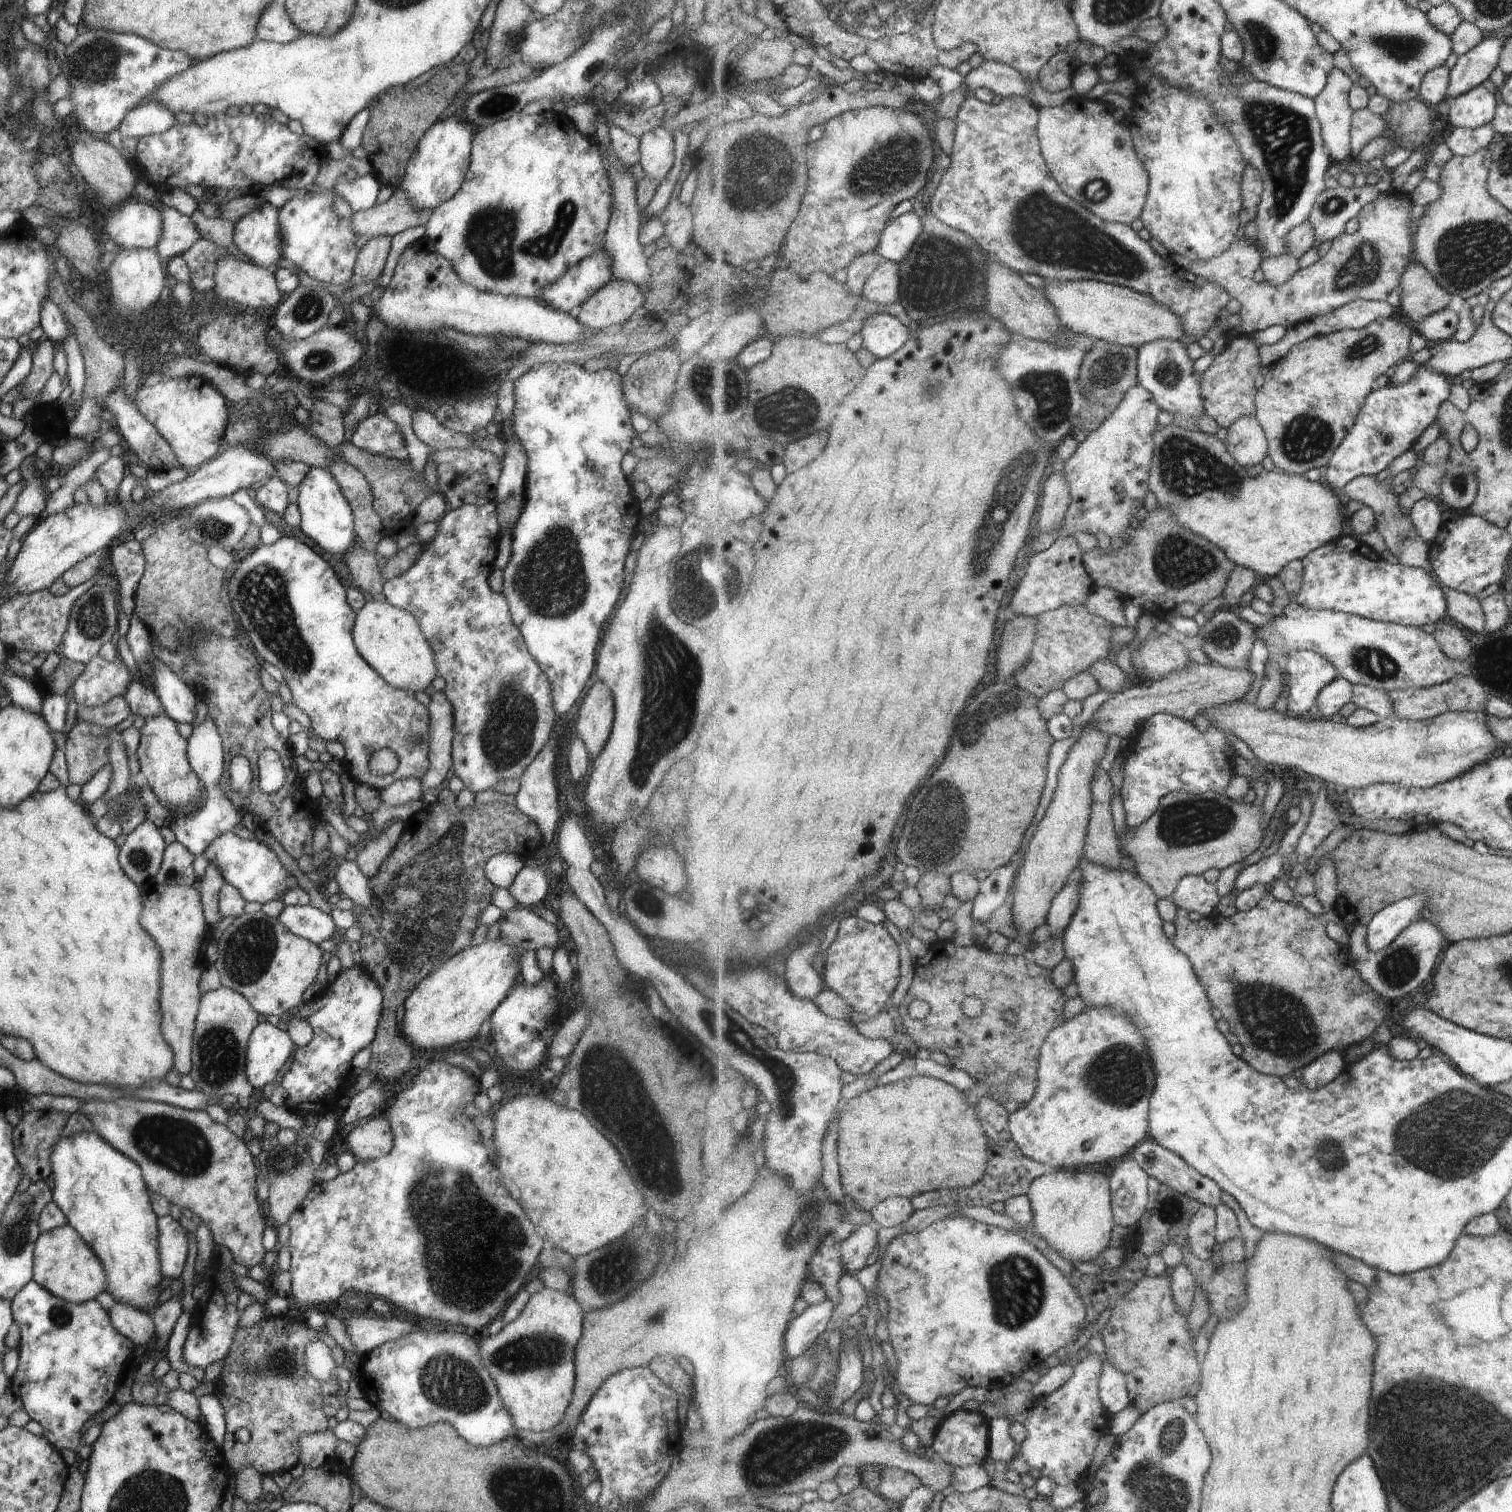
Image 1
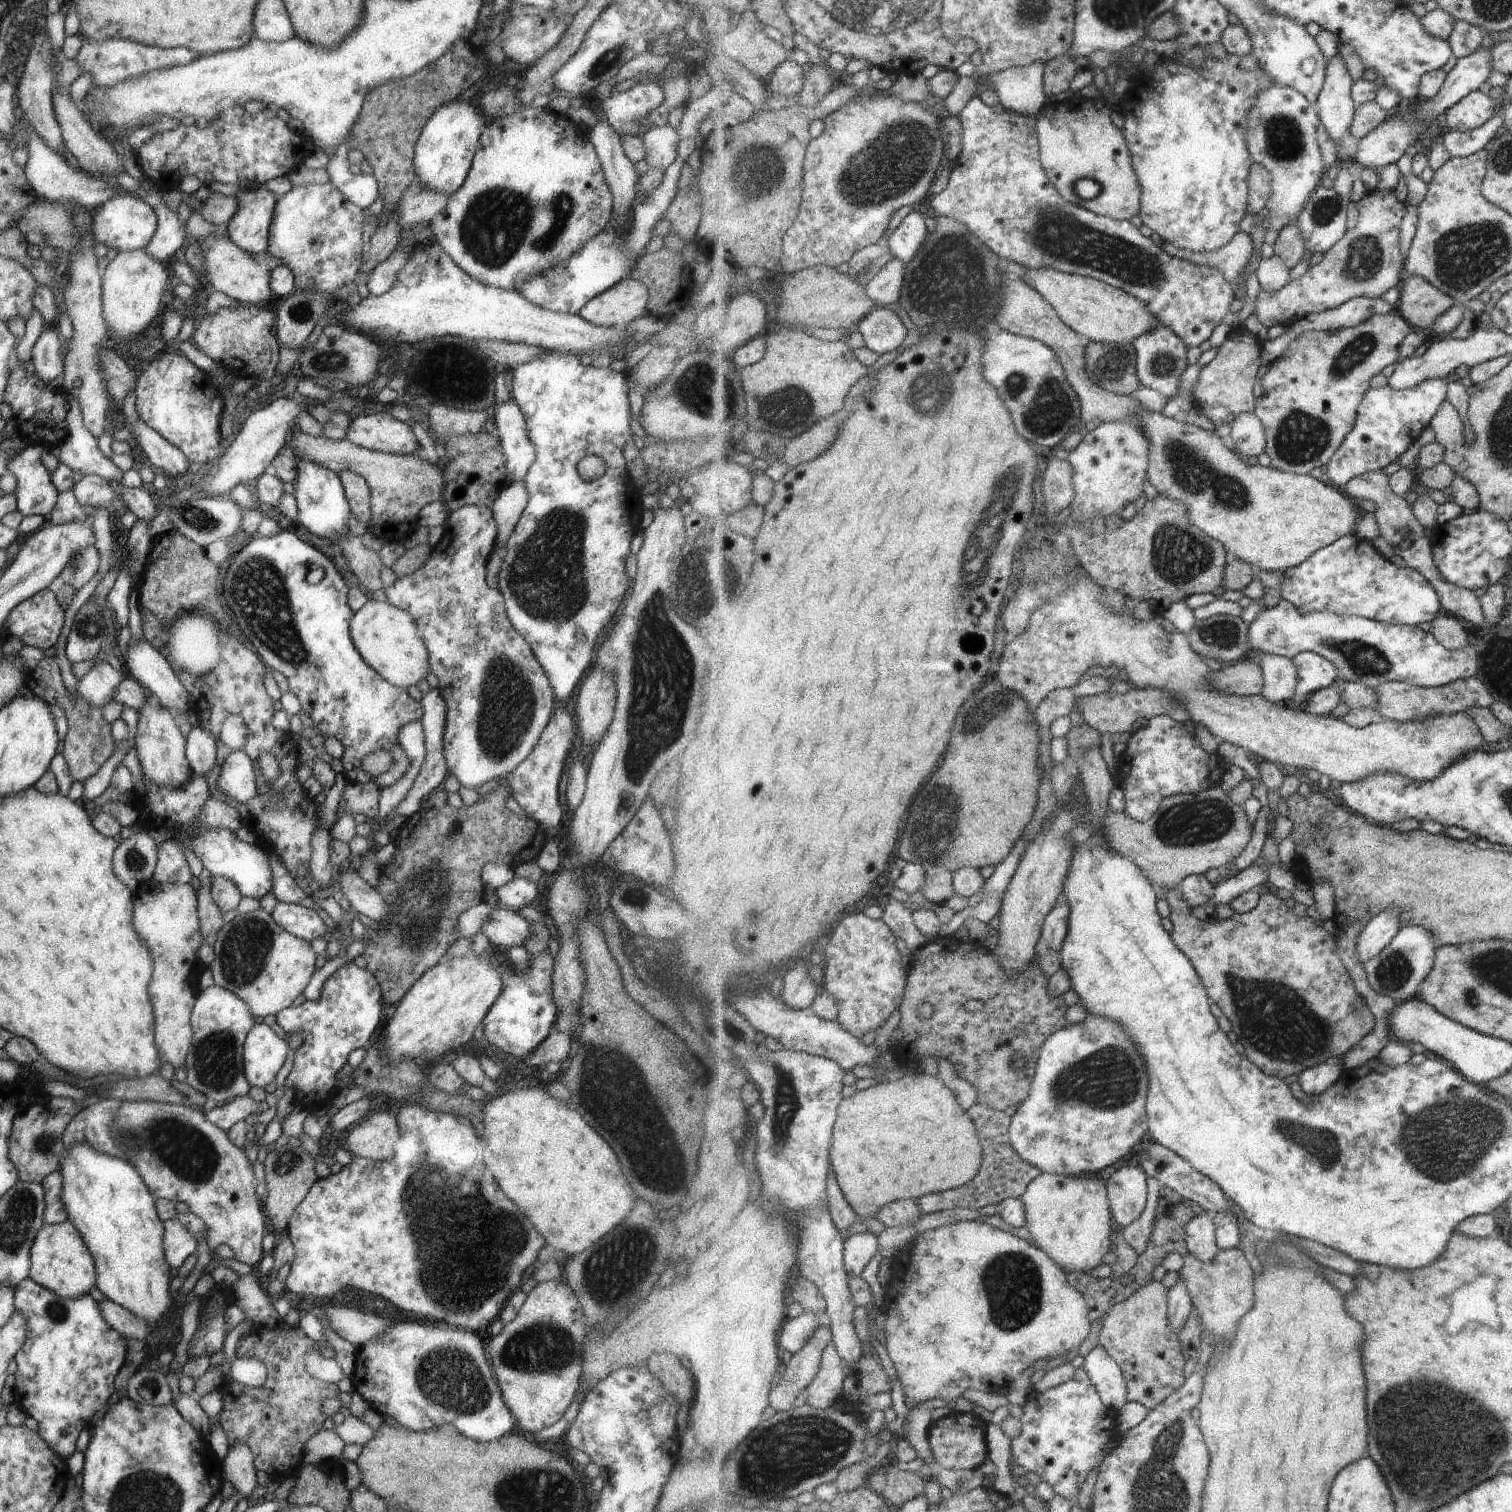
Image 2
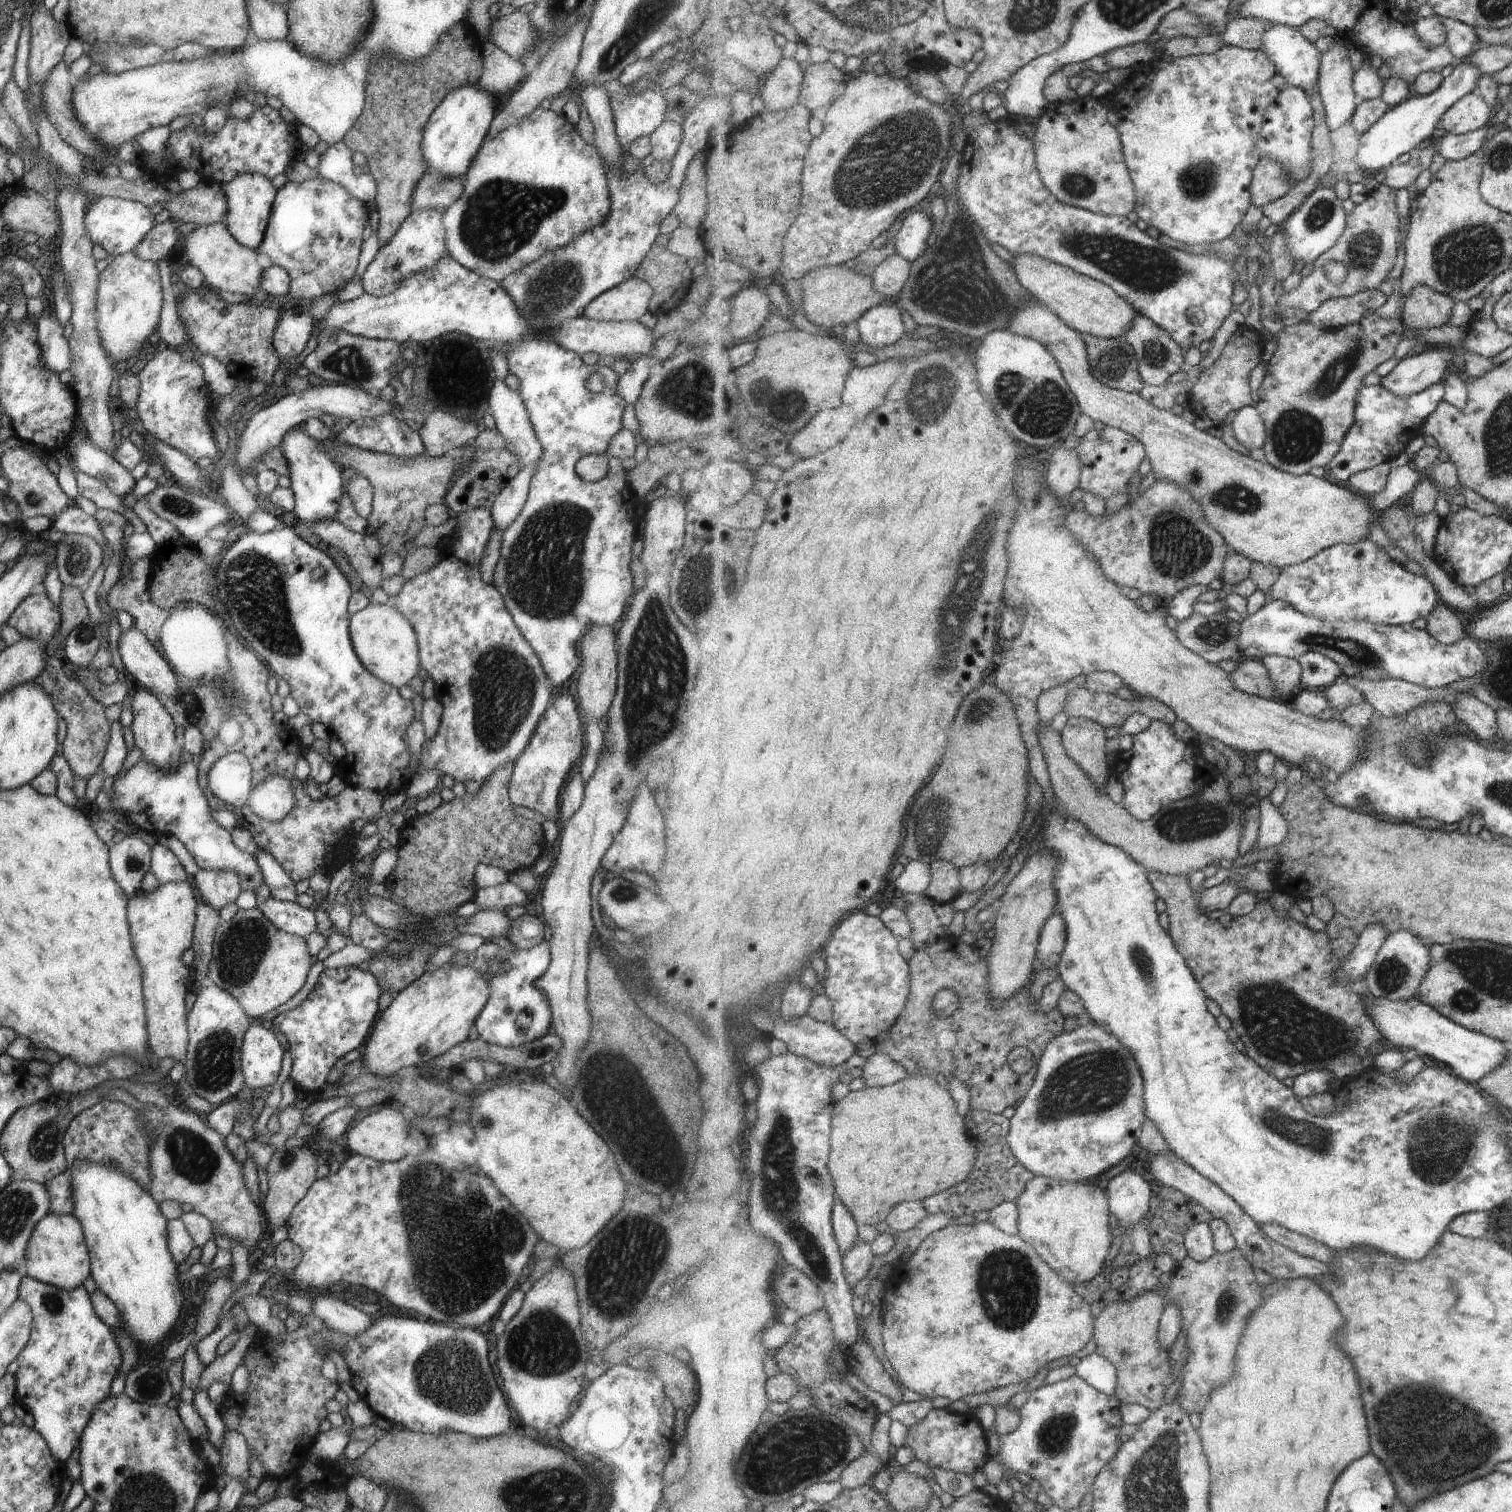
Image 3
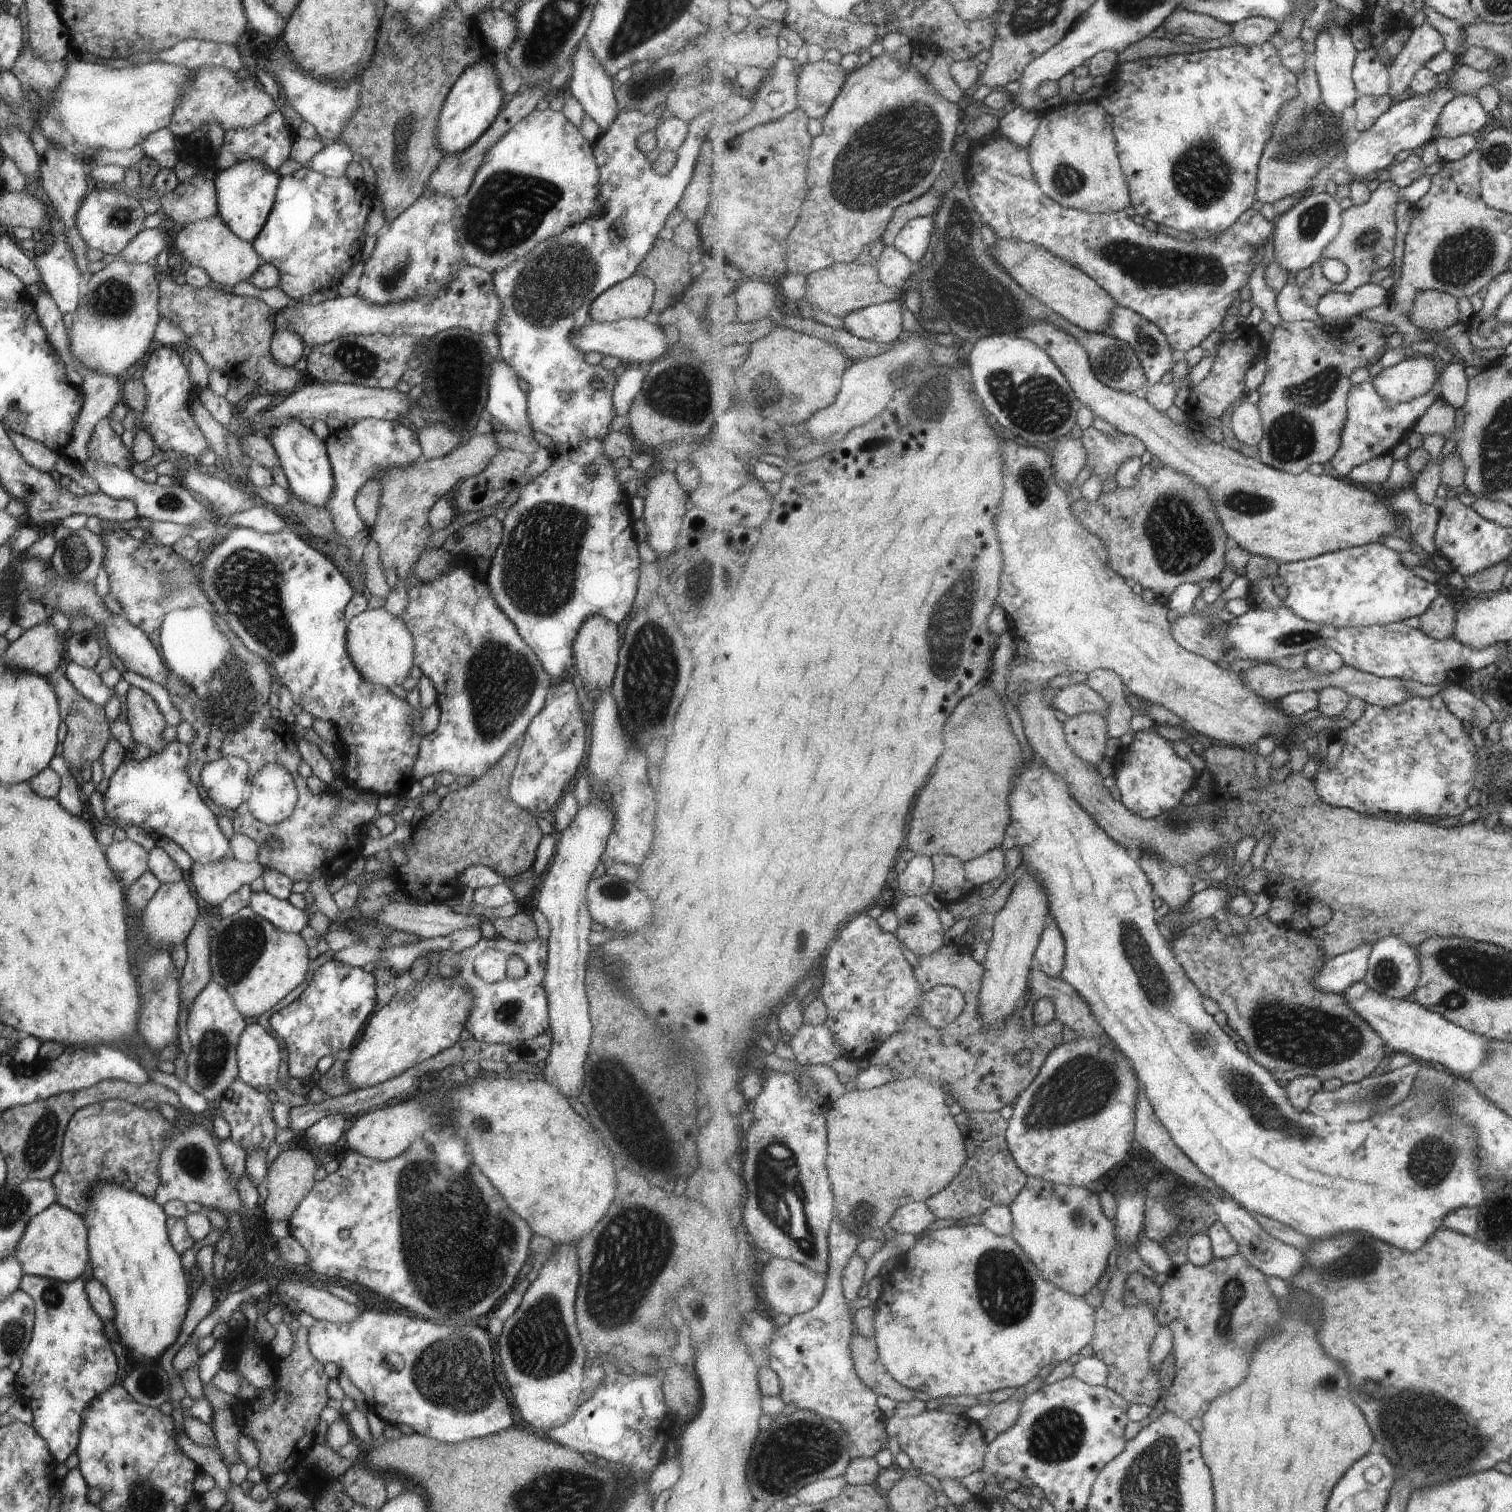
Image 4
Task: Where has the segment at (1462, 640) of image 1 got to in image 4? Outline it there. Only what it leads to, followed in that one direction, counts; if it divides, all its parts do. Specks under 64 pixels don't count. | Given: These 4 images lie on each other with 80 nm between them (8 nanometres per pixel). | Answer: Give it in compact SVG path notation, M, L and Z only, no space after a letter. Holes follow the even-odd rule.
M1442 593L1433 601L1433 604L1422 614L1420 628L1425 634L1432 636L1437 640L1452 638L1456 623L1455 606L1451 604L1451 598L1448 593Z

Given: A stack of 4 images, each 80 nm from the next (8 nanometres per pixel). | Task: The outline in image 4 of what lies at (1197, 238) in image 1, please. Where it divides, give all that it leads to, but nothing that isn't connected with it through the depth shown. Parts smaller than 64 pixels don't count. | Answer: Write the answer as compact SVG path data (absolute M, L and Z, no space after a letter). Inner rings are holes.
M1235 43L1229 47L1209 49L1198 53L1171 53L1162 57L1152 56L1122 63L1117 59L1115 66L1107 74L1108 80L1102 86L1102 93L1098 102L1104 106L1106 112L1113 118L1111 126L1118 146L1119 162L1126 174L1135 212L1139 212L1143 218L1149 218L1157 224L1177 228L1181 232L1197 234L1197 230L1203 230L1203 232L1206 230L1212 235L1231 228L1245 212L1253 208L1253 204L1258 200L1257 181L1260 160L1264 156L1268 141L1274 134L1273 128L1280 122L1284 114L1286 104L1300 96L1297 86L1298 76L1285 66L1273 43L1252 47Z

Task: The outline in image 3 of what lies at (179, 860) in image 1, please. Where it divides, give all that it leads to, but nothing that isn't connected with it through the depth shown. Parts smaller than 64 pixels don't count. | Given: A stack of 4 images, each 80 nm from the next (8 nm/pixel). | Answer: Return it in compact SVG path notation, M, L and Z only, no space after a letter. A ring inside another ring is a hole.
M159 842L150 848L148 870L159 883L181 882L187 878L179 860Z

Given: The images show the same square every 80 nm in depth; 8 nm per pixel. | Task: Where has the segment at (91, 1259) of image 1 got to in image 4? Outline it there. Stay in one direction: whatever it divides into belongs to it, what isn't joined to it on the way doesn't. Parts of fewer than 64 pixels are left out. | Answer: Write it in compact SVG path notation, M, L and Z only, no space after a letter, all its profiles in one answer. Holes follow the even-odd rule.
M53 1201L27 1221L13 1250L13 1256L26 1275L47 1277L69 1282L82 1274L88 1259L86 1222Z

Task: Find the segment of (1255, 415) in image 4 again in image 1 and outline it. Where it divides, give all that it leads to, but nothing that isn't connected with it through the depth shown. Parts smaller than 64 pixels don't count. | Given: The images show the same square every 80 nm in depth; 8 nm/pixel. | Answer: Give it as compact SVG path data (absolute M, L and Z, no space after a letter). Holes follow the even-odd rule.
M1254 416L1238 418L1228 429L1226 437L1230 453L1245 467L1261 465L1267 458L1269 444L1261 424Z

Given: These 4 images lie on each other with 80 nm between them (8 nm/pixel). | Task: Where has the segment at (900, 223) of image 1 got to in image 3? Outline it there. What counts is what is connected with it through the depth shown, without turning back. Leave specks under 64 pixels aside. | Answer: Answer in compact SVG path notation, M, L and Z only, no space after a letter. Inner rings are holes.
M923 211L911 213L896 234L896 252L913 263L927 252L927 242L935 226L932 218Z

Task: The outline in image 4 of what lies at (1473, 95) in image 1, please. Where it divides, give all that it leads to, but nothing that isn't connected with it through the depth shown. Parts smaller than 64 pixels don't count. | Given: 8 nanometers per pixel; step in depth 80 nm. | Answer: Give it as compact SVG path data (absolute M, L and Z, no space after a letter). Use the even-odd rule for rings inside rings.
M1455 96L1443 107L1438 118L1436 138L1457 138L1475 134L1489 122L1489 114L1481 106L1477 97Z

